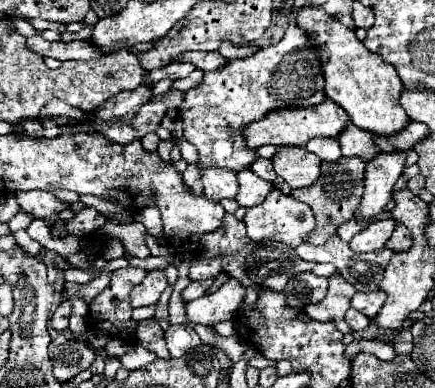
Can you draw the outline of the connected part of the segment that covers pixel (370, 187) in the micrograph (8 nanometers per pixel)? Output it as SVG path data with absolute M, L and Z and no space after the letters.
M379 152L373 162L367 162L365 168L365 192L355 212L357 218L375 218L383 212L391 200L395 182L405 170L407 154L383 154Z

